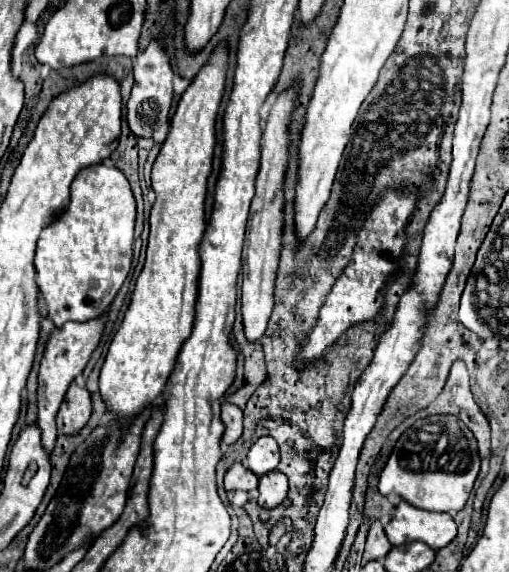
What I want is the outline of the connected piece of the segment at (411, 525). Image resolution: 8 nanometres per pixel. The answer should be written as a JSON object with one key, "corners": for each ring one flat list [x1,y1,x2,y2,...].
{"corners":[[402,501,394,519,386,525,386,535,392,545,422,541,438,551,456,537,456,523,448,513,422,511]]}

